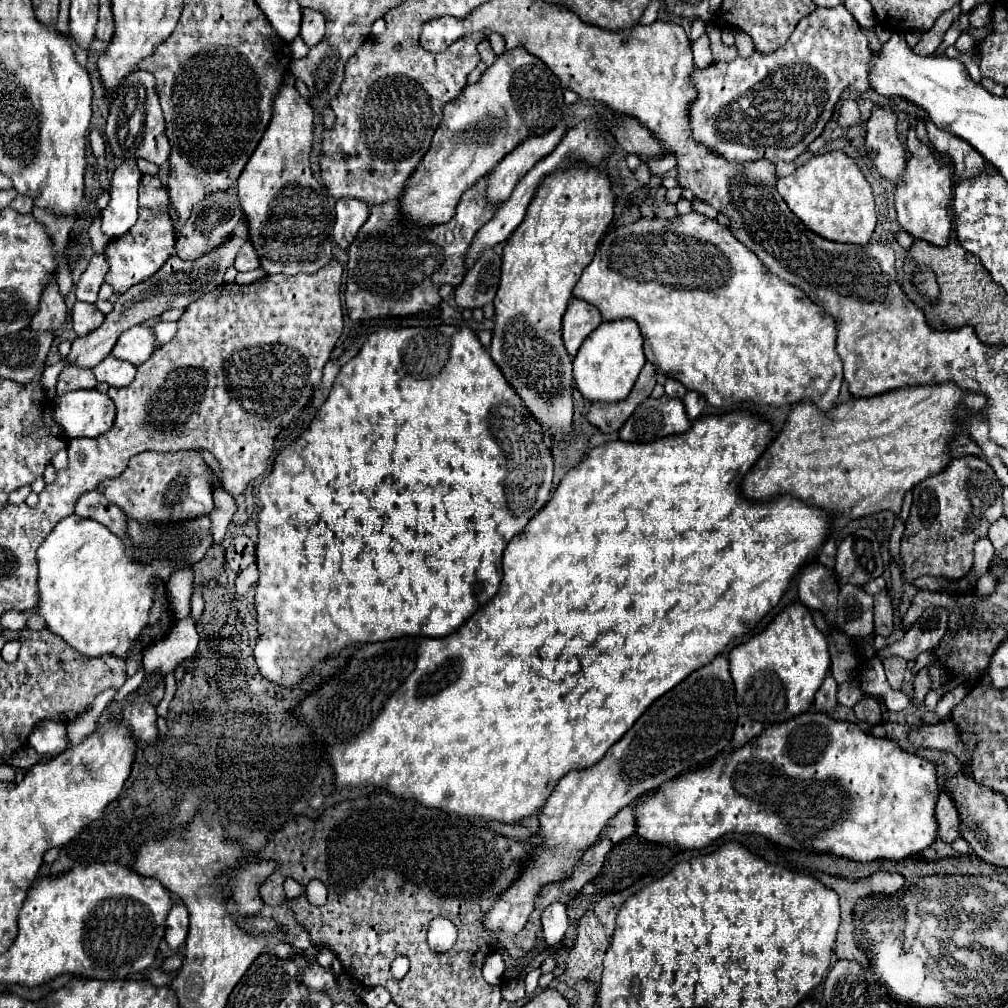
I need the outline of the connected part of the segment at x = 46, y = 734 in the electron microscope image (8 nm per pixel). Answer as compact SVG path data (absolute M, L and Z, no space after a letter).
M40 721L28 737L38 755L60 755L68 747L66 727L60 721Z

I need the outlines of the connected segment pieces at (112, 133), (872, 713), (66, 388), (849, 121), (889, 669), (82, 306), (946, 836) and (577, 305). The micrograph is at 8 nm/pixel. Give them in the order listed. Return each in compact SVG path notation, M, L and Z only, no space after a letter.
M132 71L120 85L116 97L110 103L110 117L104 135L114 157L120 159L148 159L156 165L164 165L170 155L170 143L166 139L164 115L158 103L156 79L150 71Z
M864 697L862 701L858 701L858 705L854 707L854 713L856 713L858 721L870 723L870 725L880 723L880 705L876 703L874 697Z
M66 365L58 377L58 385L56 391L58 395L76 391L76 389L94 389L96 387L96 377L90 369L82 369L76 365Z
M852 99L844 101L844 105L840 107L838 121L840 121L840 125L858 125L858 123L862 123L862 117L860 117L860 111L856 107L856 101L852 101Z
M892 655L892 657L884 659L884 671L886 671L890 687L900 691L902 681L904 681L904 673L906 673L906 659L902 659L898 655Z
M76 301L72 307L72 325L78 337L88 335L90 331L98 329L104 323L104 313L96 309L94 303Z
M944 791L940 793L936 803L936 823L938 823L938 837L950 845L958 837L960 819L958 819L956 807L952 805L952 799Z
M572 299L568 305L568 311L564 315L564 325L562 325L562 339L568 349L568 355L574 357L582 341L602 323L600 311L582 301L582 299Z

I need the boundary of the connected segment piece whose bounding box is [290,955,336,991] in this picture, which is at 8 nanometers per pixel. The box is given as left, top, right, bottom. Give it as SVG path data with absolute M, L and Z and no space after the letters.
M294 955L290 959L296 959L298 965L300 965L300 973L302 973L302 983L310 989L318 989L318 991L328 991L330 987L336 985L336 979L332 975L332 969L322 969L318 963L314 965L308 965L302 957Z

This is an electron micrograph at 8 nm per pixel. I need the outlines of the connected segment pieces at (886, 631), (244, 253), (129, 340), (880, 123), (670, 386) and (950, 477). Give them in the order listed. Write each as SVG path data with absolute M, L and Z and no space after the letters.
M886 591L876 595L876 617L874 617L874 627L876 627L876 635L888 637L894 631L894 613L892 613L892 603Z
M246 241L240 247L240 253L236 255L234 269L236 271L252 271L252 269L258 269L258 267L260 267L260 261L256 261L256 251L252 249L252 243Z
M134 325L128 331L124 331L118 339L118 343L112 349L112 357L120 357L124 361L130 361L132 365L140 365L148 361L148 357L158 347L154 331L150 325Z
M878 107L870 119L864 121L866 151L872 157L876 169L890 181L896 181L906 165L906 151L898 141L896 113L892 109Z
M668 379L668 381L664 383L664 389L666 389L666 395L668 395L668 397L678 397L678 399L682 399L682 397L686 395L686 387L684 387L682 383L674 381L674 379Z
M978 457L952 459L944 473L916 485L900 547L904 579L912 581L920 575L930 575L958 581L968 575L974 563L974 543L980 537L986 537L988 527L1004 513L1002 489L1004 485L998 481L992 467Z

